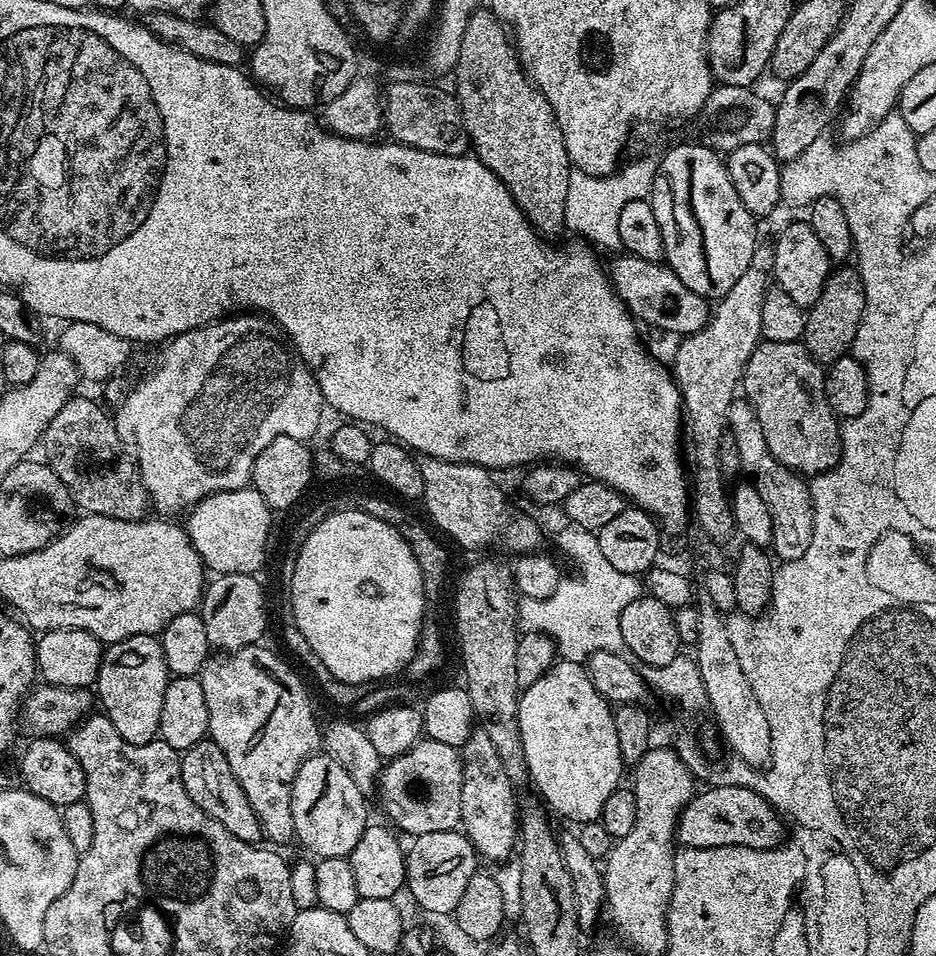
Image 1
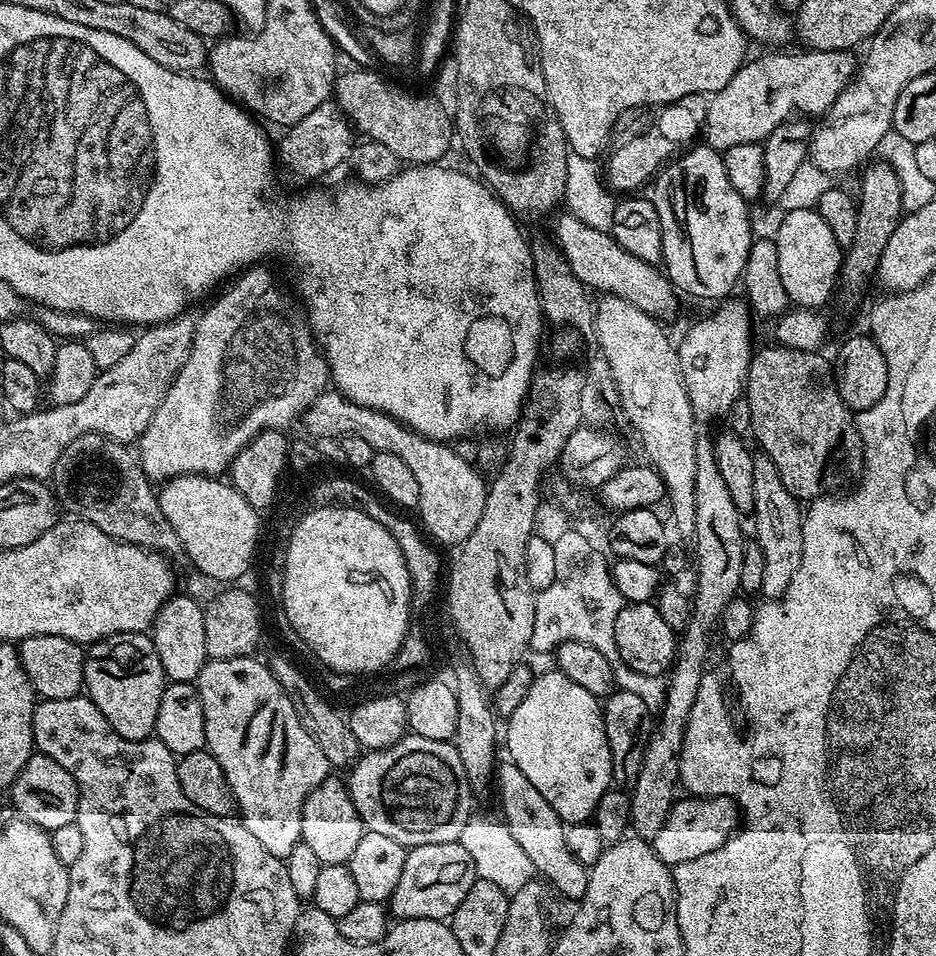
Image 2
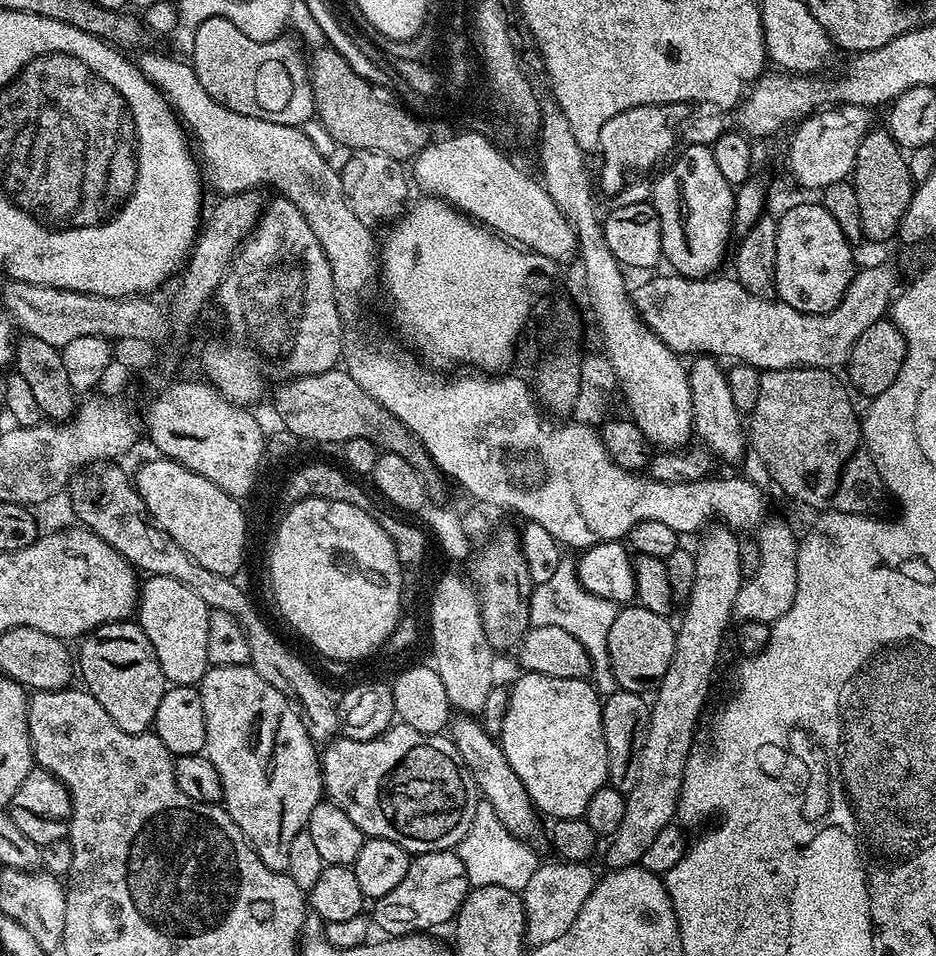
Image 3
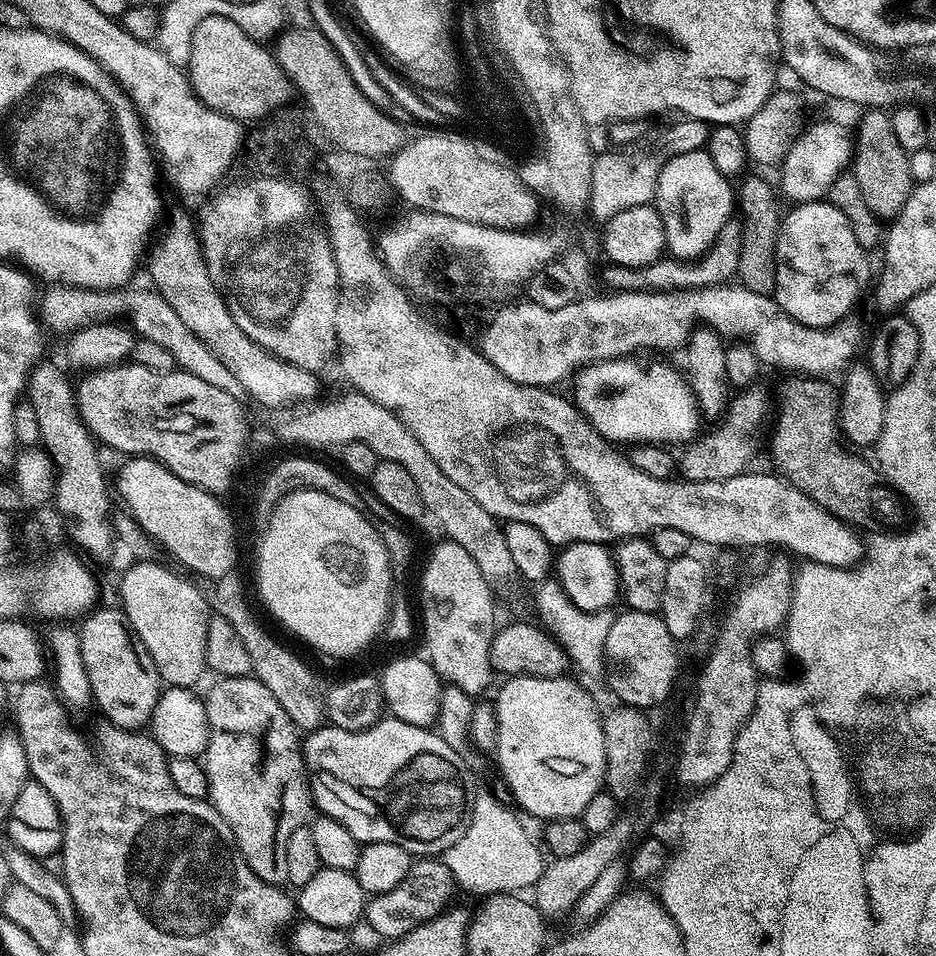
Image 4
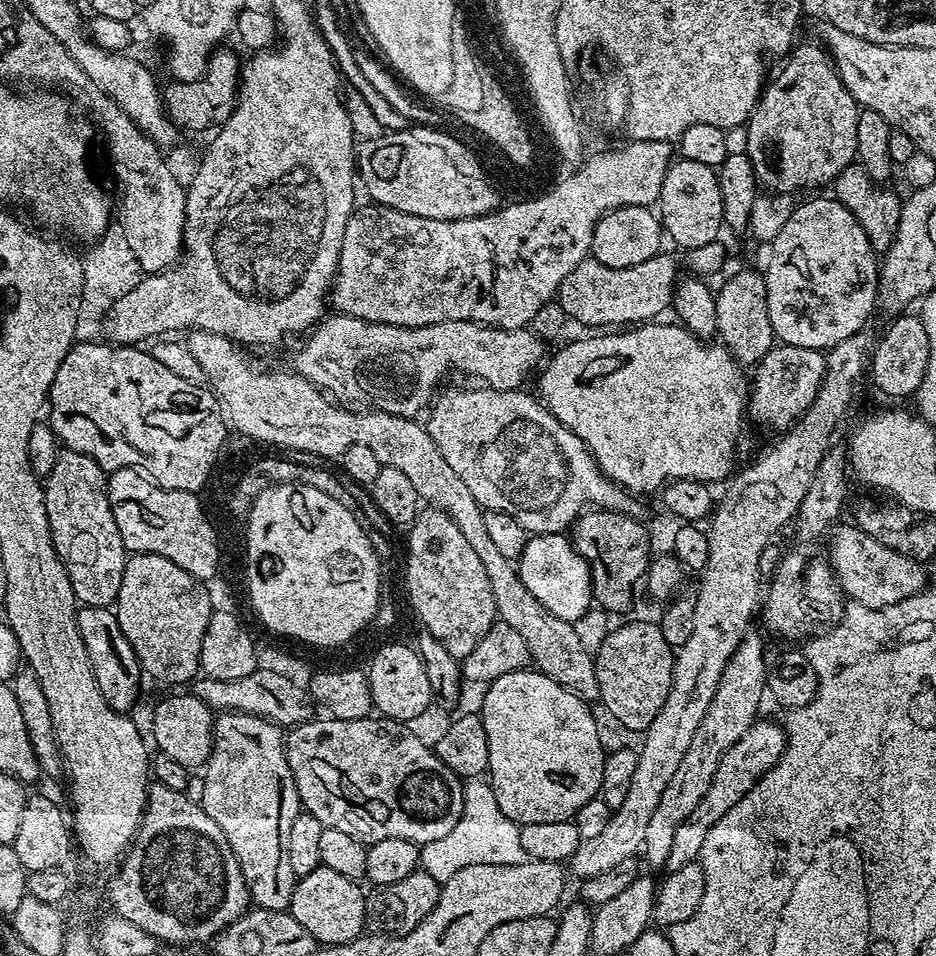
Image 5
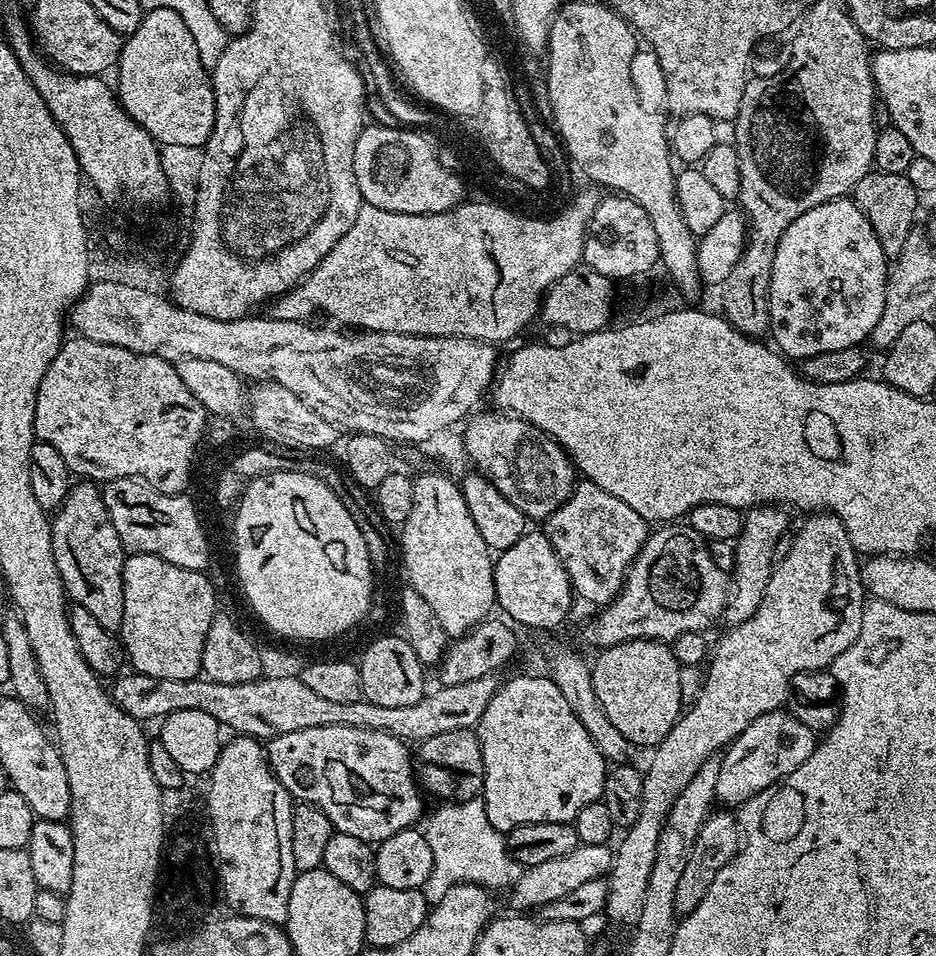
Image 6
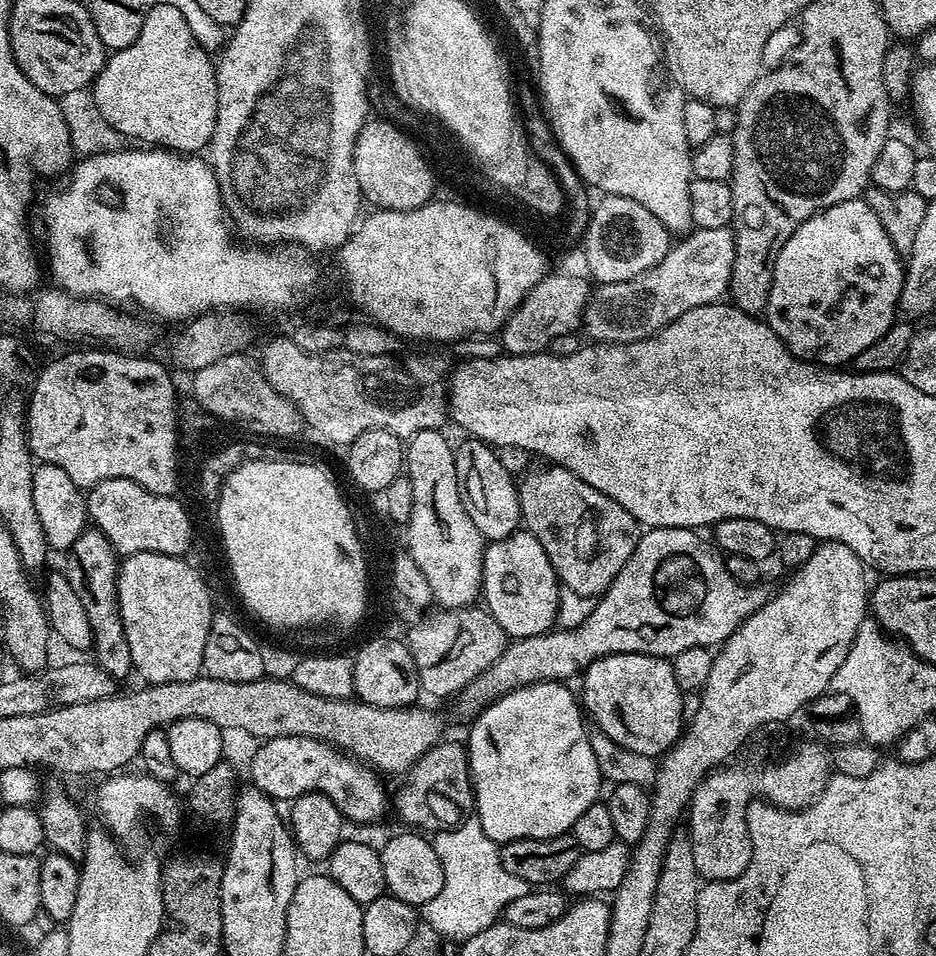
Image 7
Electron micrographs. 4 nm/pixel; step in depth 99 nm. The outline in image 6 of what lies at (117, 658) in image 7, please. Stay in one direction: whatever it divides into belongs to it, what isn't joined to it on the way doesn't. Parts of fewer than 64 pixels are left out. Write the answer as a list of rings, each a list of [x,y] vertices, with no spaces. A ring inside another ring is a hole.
[[[76,482],[51,517],[54,562],[73,605],[87,610],[113,634],[119,633],[124,613],[124,561],[126,549],[110,522],[104,493],[96,482]]]

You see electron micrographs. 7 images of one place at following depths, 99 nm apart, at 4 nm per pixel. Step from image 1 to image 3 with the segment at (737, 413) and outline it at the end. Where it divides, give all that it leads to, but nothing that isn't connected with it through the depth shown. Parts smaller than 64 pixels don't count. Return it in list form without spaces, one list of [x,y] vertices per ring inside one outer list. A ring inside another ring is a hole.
[[[765,519],[760,530],[756,536],[756,552],[760,555],[760,565],[756,568],[756,576],[749,575],[741,584],[734,616],[740,622],[756,620],[760,624],[771,625],[782,618],[786,610],[790,610],[796,597],[800,544],[792,533],[791,526],[784,520]]]

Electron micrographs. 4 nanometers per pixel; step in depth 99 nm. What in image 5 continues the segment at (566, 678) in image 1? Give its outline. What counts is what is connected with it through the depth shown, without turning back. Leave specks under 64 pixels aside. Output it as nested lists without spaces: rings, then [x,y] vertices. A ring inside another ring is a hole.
[[[539,670],[502,674],[487,685],[484,696],[484,729],[488,738],[488,772],[500,809],[517,824],[558,822],[575,817],[586,802],[597,799],[606,747],[600,741],[600,728],[587,703],[563,688],[554,678]]]

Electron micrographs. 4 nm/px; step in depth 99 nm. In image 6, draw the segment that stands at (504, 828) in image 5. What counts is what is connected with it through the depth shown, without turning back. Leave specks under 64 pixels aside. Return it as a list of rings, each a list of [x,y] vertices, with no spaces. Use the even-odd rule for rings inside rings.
[[[483,799],[444,802],[439,806],[441,808],[432,817],[430,817],[431,815],[427,817],[427,820],[429,819],[428,828],[423,829],[426,842],[430,842],[430,854],[434,854],[434,866],[430,870],[430,878],[422,889],[428,901],[438,901],[454,885],[469,883],[473,878],[480,878],[476,876],[488,876],[491,872],[501,872],[508,879],[508,882],[515,882],[520,879],[522,866],[514,857],[508,855],[505,833],[499,832],[490,822],[490,818],[486,818]]]

